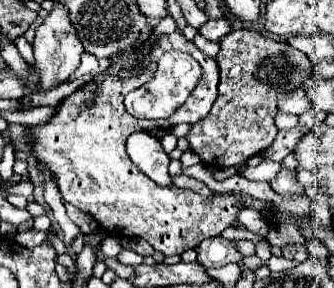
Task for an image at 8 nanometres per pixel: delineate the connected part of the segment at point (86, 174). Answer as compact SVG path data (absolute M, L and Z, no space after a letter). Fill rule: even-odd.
M170 33L170 35L162 35L152 47L152 53L148 53L148 57L152 57L152 61L156 63L164 53L168 51L184 51L190 53L202 67L202 77L198 87L190 93L190 97L186 99L186 103L182 105L170 117L170 119L163 120L147 120L147 119L132 119L126 109L124 103L120 101L120 97L128 95L128 85L124 85L124 81L120 81L120 67L126 69L128 63L132 63L132 59L128 57L130 51L118 53L110 59L108 69L104 69L102 73L98 73L92 81L88 81L84 87L80 87L76 93L72 93L70 97L62 99L56 107L56 113L52 115L50 121L42 123L42 125L34 125L28 127L26 131L26 141L32 147L32 153L36 157L36 161L52 173L56 187L62 195L62 199L70 205L74 205L76 209L80 209L86 215L92 215L98 225L108 231L110 235L118 235L118 237L138 237L148 241L156 251L160 251L162 255L180 255L186 249L194 249L202 239L208 237L216 237L220 235L220 231L224 231L226 227L230 227L236 221L236 215L240 211L242 205L254 207L260 213L266 211L266 203L256 201L252 197L240 195L240 193L222 193L222 195L212 195L212 197L202 197L194 191L188 189L178 189L174 185L170 187L158 187L154 181L150 181L128 157L126 153L126 139L136 133L136 131L150 131L150 129L174 127L178 123L196 123L200 119L204 119L212 107L212 101L216 99L216 89L218 89L218 65L212 57L206 57L192 41L188 41L182 33ZM92 93L108 93L108 101L92 101Z

